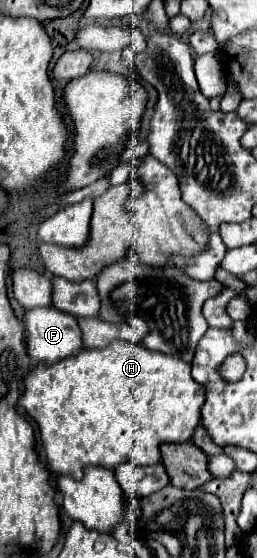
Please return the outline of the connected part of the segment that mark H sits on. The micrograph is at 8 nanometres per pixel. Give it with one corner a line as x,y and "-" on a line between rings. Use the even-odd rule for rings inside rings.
113,341
109,343
109,347
103,349
85,349
81,351
81,355
73,355
73,359
65,359
61,363
53,363
53,367
35,367
27,373
25,377
25,391
19,397
19,405
37,421
39,431
41,431
41,441
43,441
43,453
45,453
45,461
47,467
55,473
55,475
71,475
71,477
81,477
83,475
83,467
87,465
101,465
107,469
113,469
125,461
133,461
137,465
153,465
161,461
161,453
159,453
159,445
161,443
185,443
191,439
195,427
201,421
201,405
205,403
205,389
195,383
195,379
191,377
191,365
185,363
183,359
177,359
173,355
165,355
165,353
157,353
157,351
149,351
147,347
139,345
139,343
129,343
129,341

